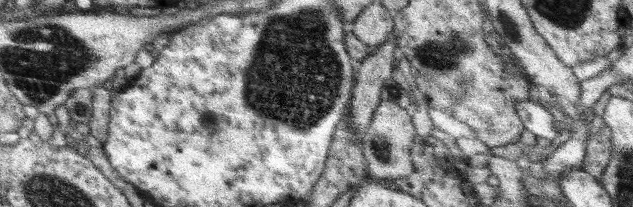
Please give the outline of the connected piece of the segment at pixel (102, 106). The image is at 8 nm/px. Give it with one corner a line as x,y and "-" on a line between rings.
105,83
98,85
93,91
95,96
95,112
93,120
89,123
90,134
95,136
105,147
105,143
108,142
112,120
112,103
116,93
111,89
110,84

